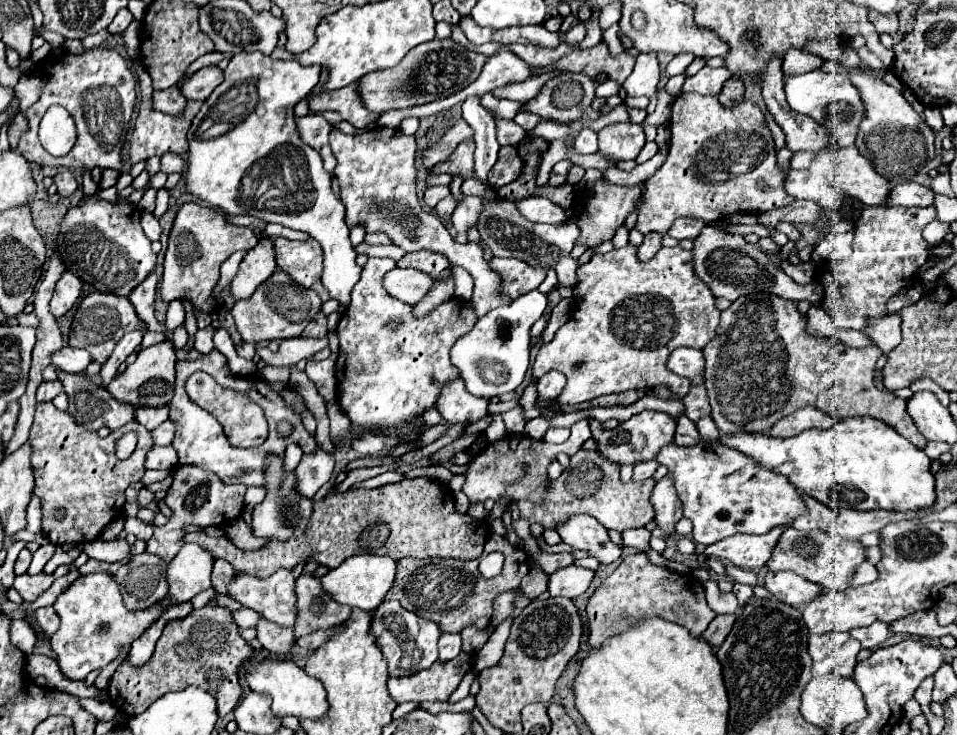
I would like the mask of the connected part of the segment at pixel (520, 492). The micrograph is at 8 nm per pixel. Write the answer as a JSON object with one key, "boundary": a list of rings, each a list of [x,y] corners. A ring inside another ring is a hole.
{"boundary":[[[588,421],[574,423],[570,437],[560,445],[546,443],[542,439],[532,439],[526,435],[504,435],[502,439],[494,441],[490,447],[486,447],[480,455],[476,455],[466,465],[466,471],[462,473],[466,479],[462,485],[462,491],[468,495],[470,505],[484,503],[488,499],[492,499],[492,501],[504,499],[508,503],[528,499],[532,503],[542,503],[542,499],[546,497],[546,485],[548,485],[548,473],[546,473],[548,465],[554,461],[554,457],[558,453],[574,455],[576,451],[580,451],[582,443],[590,437],[592,437],[592,433],[590,433]],[[526,463],[530,465],[528,471],[522,469],[522,465],[526,465]]]}

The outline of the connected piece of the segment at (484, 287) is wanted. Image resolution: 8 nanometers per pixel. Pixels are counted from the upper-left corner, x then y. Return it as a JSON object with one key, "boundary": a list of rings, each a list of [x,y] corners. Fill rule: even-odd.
{"boundary":[[[376,127],[356,135],[346,135],[340,129],[332,129],[330,147],[338,161],[334,175],[340,183],[340,199],[346,205],[346,225],[352,229],[356,225],[366,231],[386,233],[394,245],[410,247],[410,251],[430,249],[448,257],[450,263],[464,267],[474,279],[472,307],[476,317],[486,315],[494,307],[512,303],[510,295],[502,291],[502,279],[490,269],[488,261],[482,255],[482,247],[476,243],[460,245],[450,235],[444,223],[426,211],[416,195],[416,137],[402,135],[400,129]]]}

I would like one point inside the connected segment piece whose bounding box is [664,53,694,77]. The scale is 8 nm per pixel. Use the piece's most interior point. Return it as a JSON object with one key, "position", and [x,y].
{"position":[678,64]}

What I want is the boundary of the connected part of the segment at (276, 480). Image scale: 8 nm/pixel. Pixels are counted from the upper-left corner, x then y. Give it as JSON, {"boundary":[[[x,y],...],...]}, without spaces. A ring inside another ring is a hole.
{"boundary":[[[268,455],[266,457],[266,499],[262,503],[258,503],[254,507],[252,513],[252,529],[256,537],[264,537],[264,539],[292,539],[292,537],[300,537],[304,535],[306,527],[308,527],[308,519],[312,515],[312,507],[314,501],[306,499],[296,487],[294,487],[294,471],[286,471],[284,469],[284,455]]]}

